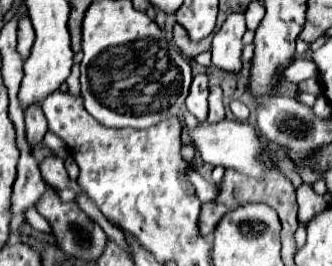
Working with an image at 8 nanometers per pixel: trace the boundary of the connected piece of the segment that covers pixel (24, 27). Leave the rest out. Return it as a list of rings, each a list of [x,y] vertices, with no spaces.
[[[22,18],[22,22],[18,22],[18,46],[16,46],[16,52],[22,56],[22,60],[28,58],[32,44],[34,44],[32,22],[30,18]]]

